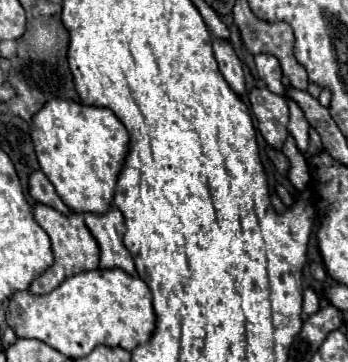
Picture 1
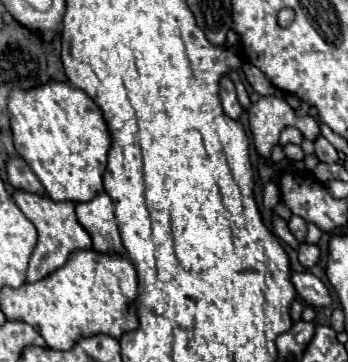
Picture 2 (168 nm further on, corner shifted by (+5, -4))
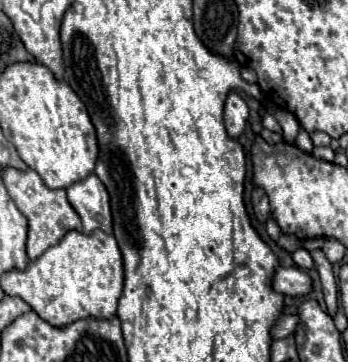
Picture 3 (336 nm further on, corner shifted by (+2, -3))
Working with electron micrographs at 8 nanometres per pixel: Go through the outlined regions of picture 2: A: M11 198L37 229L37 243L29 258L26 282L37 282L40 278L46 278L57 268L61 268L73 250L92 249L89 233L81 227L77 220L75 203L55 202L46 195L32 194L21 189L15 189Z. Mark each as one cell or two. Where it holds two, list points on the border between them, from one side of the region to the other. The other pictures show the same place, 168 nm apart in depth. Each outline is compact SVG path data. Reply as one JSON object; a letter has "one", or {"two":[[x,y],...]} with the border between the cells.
{"A":"one"}

